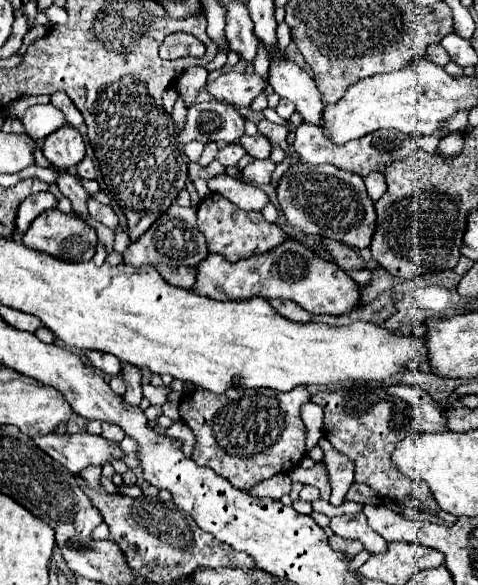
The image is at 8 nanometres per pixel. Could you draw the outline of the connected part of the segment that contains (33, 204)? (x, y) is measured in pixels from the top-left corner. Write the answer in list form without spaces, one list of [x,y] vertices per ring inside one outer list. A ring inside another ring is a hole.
[[[50,192],[44,194],[36,194],[32,198],[26,198],[24,202],[20,202],[18,206],[18,214],[16,214],[16,234],[24,234],[28,230],[28,226],[32,224],[32,220],[42,214],[48,208],[56,208],[56,198]]]

